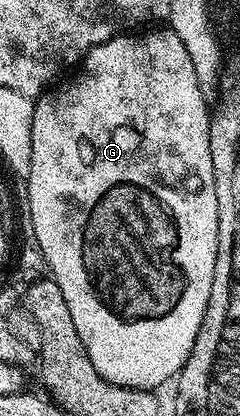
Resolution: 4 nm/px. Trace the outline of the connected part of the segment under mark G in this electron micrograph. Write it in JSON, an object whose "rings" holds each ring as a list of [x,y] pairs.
{"rings":[[[147,29],[142,33],[120,33],[113,36],[109,41],[98,43],[96,47],[92,47],[83,56],[81,60],[83,72],[76,79],[71,79],[68,83],[60,82],[35,99],[35,108],[33,109],[33,161],[25,180],[27,207],[31,210],[32,233],[30,234],[39,244],[41,253],[44,254],[46,270],[49,272],[50,278],[54,279],[61,289],[61,297],[65,297],[65,305],[69,305],[69,314],[73,316],[73,325],[77,329],[77,337],[81,337],[81,345],[85,345],[85,353],[89,353],[89,361],[93,361],[93,369],[97,369],[97,373],[101,373],[101,377],[105,377],[105,381],[109,381],[113,385],[142,387],[144,389],[154,389],[161,385],[167,377],[178,376],[179,372],[183,370],[185,361],[191,356],[193,341],[201,329],[201,321],[205,317],[205,309],[209,305],[209,289],[213,289],[213,269],[217,265],[217,229],[219,228],[219,222],[217,221],[217,189],[213,177],[213,153],[209,153],[209,129],[211,128],[212,112],[207,111],[207,99],[203,96],[206,94],[204,88],[199,86],[197,73],[193,69],[192,50],[185,45],[185,41],[181,41],[181,37],[177,37],[175,31],[170,29],[155,30],[159,29]]]}

